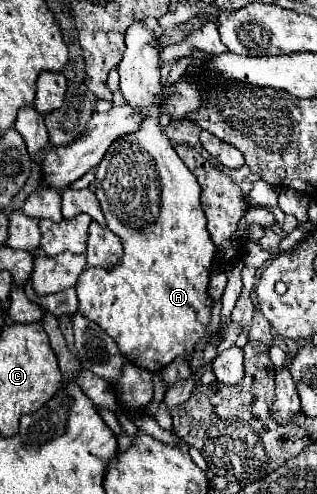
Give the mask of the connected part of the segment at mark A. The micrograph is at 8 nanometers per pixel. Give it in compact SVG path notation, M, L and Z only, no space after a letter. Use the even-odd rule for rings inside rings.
M136 21L128 29L124 59L118 65L120 93L124 101L144 119L136 133L128 133L112 143L112 147L106 151L104 159L98 165L94 181L96 197L106 217L106 227L122 239L124 255L112 269L88 267L76 283L78 313L98 323L116 341L120 353L130 363L154 373L172 363L176 357L192 359L194 345L204 339L210 311L214 305L206 291L216 249L206 229L206 215L200 205L200 185L192 171L182 163L172 143L158 125L162 105L158 67L160 51L160 43L142 25L142 21Z

